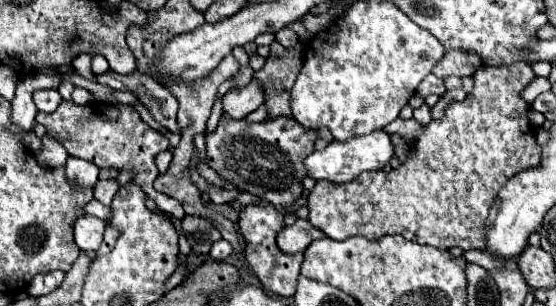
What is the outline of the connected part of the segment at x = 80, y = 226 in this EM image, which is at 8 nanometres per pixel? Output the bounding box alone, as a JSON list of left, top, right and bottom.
[73,214,105,252]

